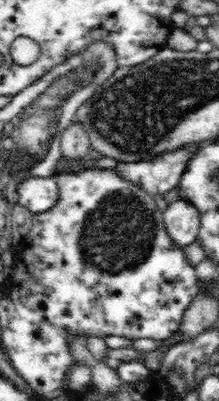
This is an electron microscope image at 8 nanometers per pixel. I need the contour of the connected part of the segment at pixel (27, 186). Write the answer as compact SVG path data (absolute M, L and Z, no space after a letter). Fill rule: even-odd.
M32 176L17 187L18 205L23 205L34 214L55 206L59 200L57 179L53 176Z

